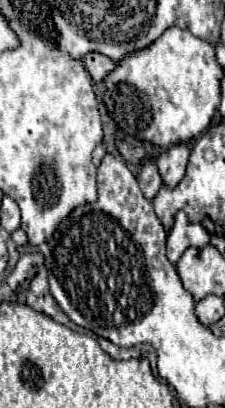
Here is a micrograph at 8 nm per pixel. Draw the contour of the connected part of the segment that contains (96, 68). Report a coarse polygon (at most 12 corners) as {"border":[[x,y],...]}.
{"border":[[101,53],[83,57],[85,69],[101,83],[117,67]]}

